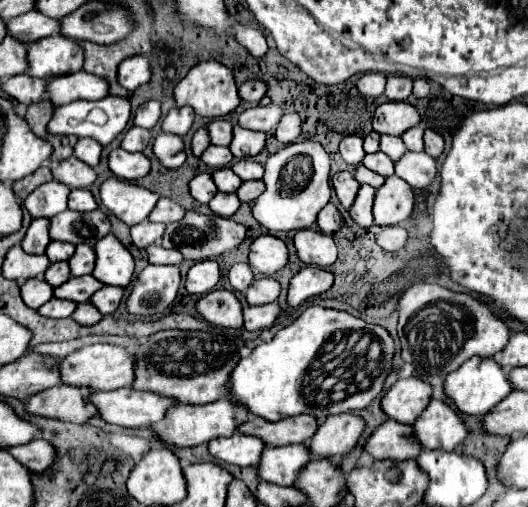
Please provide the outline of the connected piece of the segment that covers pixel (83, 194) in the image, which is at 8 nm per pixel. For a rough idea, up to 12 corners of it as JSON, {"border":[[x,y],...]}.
{"border":[[90,190],[70,192],[68,208],[76,212],[96,210]]}

